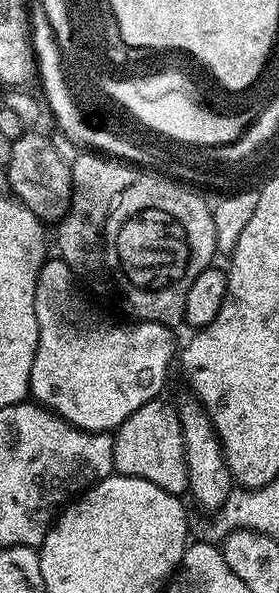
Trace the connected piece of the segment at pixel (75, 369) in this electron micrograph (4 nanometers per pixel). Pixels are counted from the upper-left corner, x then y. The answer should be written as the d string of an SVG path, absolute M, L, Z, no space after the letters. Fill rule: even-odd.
M60 256L43 262L34 297L38 347L29 397L82 430L113 432L136 408L163 393L170 361L176 358L175 331L159 322L113 322L86 303L77 285L74 270Z

